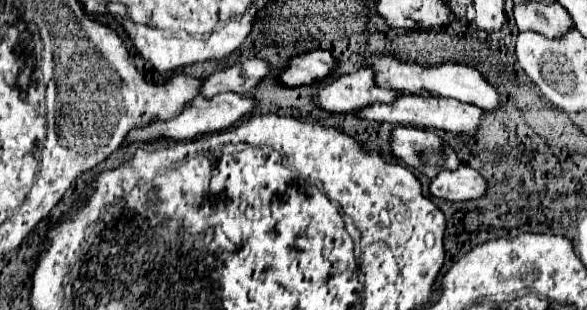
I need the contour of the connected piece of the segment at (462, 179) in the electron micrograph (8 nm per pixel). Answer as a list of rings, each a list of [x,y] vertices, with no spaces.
[[[471,166],[459,170],[441,170],[429,186],[431,194],[445,200],[475,200],[487,194],[487,180]]]

